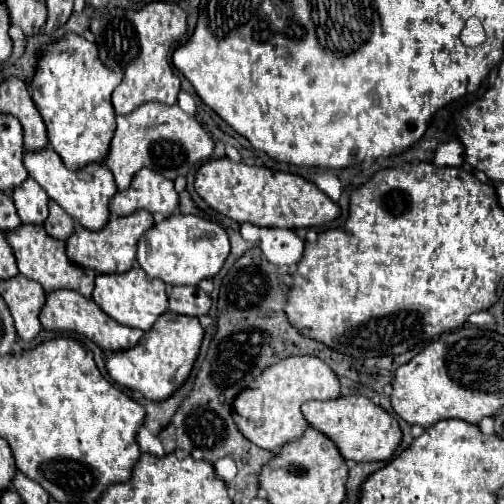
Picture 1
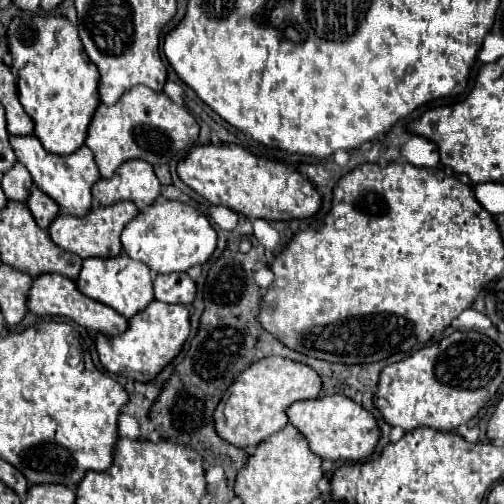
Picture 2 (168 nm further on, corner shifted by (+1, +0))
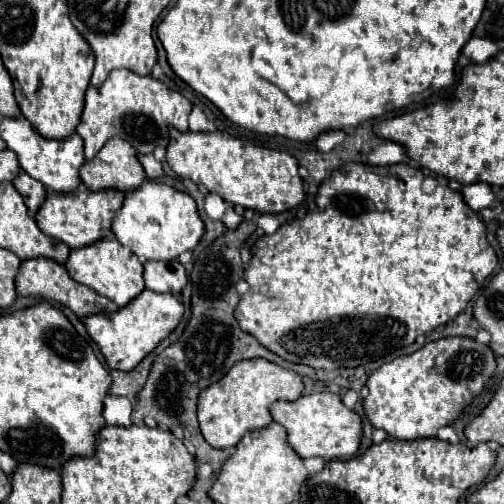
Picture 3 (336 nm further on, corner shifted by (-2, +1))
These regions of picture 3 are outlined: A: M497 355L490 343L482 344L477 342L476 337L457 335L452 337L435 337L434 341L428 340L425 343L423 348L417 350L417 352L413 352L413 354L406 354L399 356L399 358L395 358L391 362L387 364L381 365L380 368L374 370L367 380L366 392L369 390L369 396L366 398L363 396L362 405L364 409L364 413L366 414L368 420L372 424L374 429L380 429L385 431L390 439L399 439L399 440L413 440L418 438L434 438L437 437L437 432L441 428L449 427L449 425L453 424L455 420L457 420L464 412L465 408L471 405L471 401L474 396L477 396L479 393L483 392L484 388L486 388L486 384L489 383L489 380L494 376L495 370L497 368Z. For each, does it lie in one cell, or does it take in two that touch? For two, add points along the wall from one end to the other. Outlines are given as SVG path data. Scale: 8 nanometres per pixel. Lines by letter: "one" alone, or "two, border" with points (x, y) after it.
A: one

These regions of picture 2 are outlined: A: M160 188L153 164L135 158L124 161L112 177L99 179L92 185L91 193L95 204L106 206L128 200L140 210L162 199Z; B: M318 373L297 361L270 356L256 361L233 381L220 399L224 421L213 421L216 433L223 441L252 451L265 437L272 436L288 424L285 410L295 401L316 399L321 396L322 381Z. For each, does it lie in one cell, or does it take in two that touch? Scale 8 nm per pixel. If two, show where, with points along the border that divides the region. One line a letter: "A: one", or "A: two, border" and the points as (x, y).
A: one
B: one

